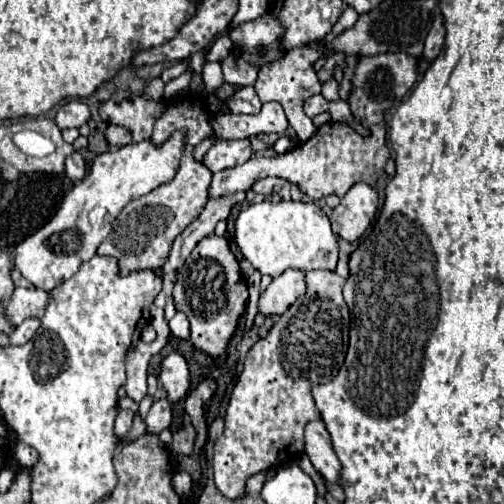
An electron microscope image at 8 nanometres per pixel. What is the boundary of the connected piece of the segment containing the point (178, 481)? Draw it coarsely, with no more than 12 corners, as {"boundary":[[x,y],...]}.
{"boundary":[[187,472],[173,476],[173,488],[183,496],[191,490]]}

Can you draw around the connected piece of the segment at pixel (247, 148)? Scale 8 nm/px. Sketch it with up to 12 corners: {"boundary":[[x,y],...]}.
{"boundary":[[221,140],[203,164],[211,172],[241,166],[253,150],[249,140]]}

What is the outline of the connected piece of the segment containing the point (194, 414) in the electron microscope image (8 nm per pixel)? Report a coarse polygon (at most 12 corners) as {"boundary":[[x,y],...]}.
{"boundary":[[203,380],[185,398],[195,426],[195,454],[207,440],[205,404],[215,394],[215,380]]}

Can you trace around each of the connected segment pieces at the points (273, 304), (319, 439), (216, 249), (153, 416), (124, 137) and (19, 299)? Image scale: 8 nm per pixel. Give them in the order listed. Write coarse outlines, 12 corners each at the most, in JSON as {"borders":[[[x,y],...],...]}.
{"borders":[[[285,270],[259,298],[259,312],[283,314],[305,294],[305,272]],[[323,420],[305,426],[305,452],[327,482],[339,484],[341,462]],[[203,238],[179,270],[191,342],[225,354],[249,298],[227,238]],[[169,398],[153,402],[145,418],[147,432],[159,434],[171,426]],[[109,126],[105,132],[109,146],[125,146],[133,140],[121,126]],[[15,288],[5,302],[13,326],[43,318],[49,294],[39,288]]]}

